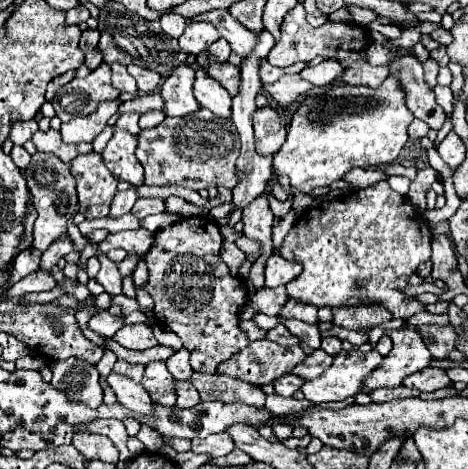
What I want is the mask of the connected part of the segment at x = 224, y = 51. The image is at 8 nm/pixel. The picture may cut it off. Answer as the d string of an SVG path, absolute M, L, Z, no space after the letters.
M218 38L218 40L210 46L210 52L212 52L212 58L216 58L216 60L220 60L220 62L222 62L222 60L226 62L232 50L230 50L230 46L228 46L228 42L226 42L224 38Z

